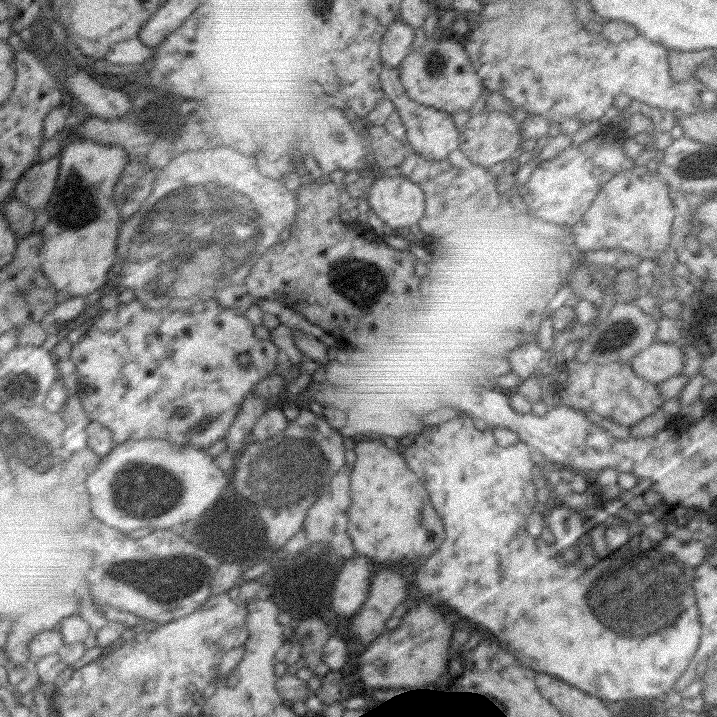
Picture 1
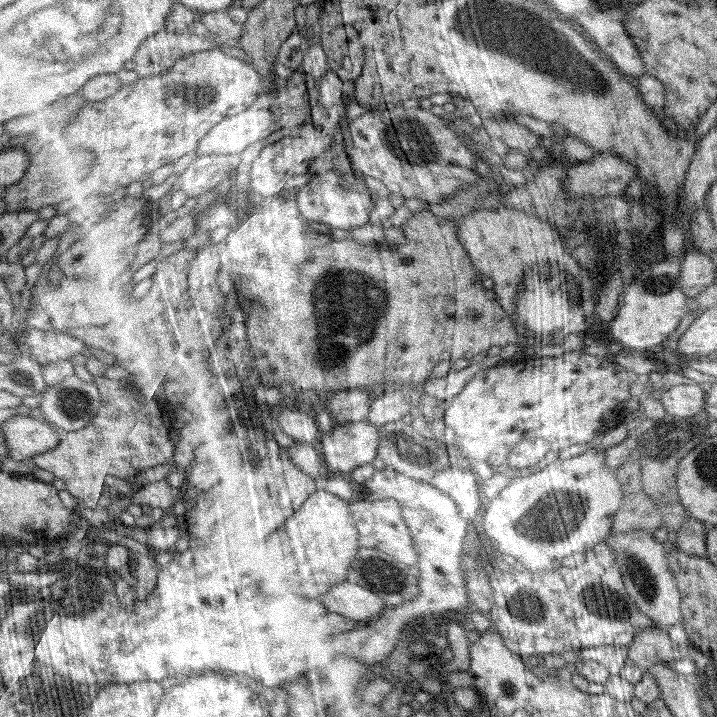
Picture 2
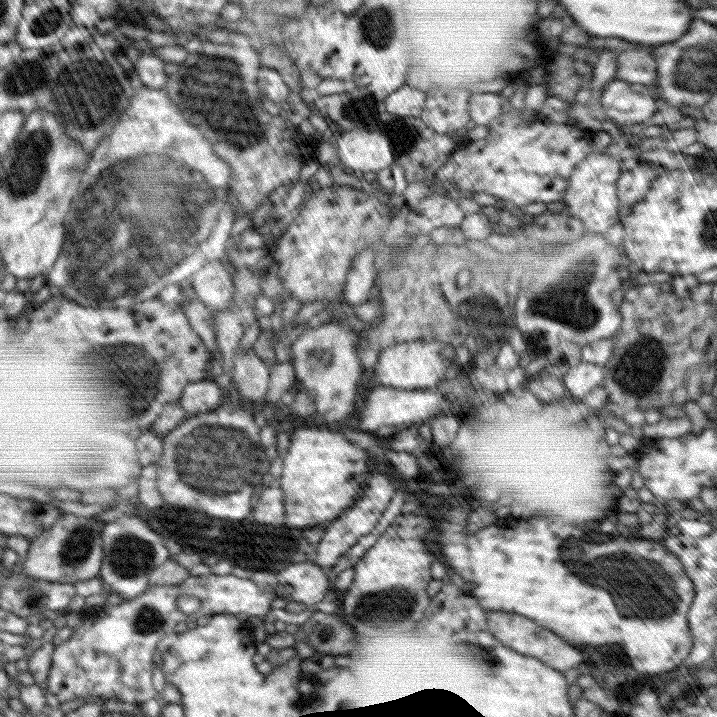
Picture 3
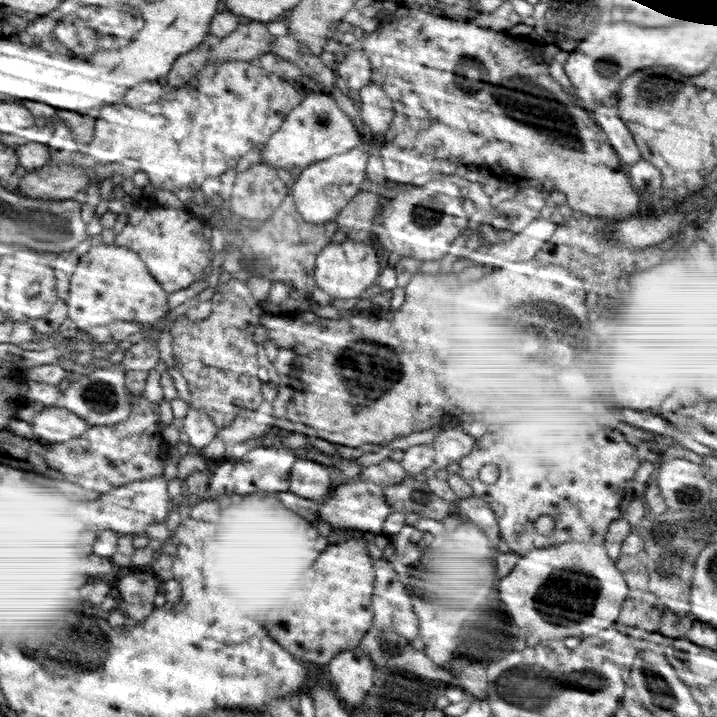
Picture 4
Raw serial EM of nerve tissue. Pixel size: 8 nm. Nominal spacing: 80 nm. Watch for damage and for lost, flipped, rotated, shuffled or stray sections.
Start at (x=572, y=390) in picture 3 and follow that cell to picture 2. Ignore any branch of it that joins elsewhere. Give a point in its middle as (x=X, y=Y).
(x=28, y=436)

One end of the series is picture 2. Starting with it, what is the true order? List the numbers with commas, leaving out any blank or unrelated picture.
2, 4, 1, 3

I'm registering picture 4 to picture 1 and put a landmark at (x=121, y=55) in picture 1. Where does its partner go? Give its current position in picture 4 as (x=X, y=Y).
(x=653, y=178)

